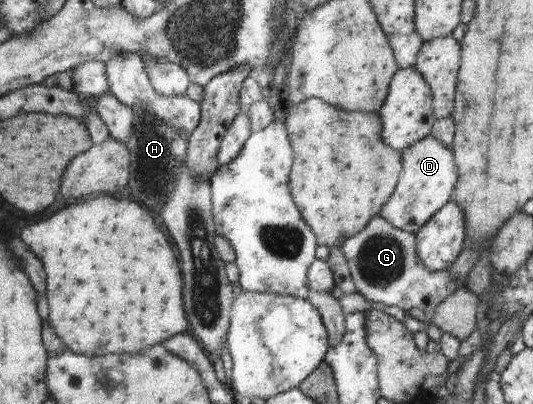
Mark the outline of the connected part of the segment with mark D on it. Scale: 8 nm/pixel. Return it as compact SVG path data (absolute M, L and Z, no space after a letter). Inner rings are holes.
M431 135L414 143L414 146L401 150L402 171L394 193L382 207L380 215L389 220L394 227L410 233L418 233L422 226L428 225L441 207L451 200L454 186L459 178L453 150L441 140Z

